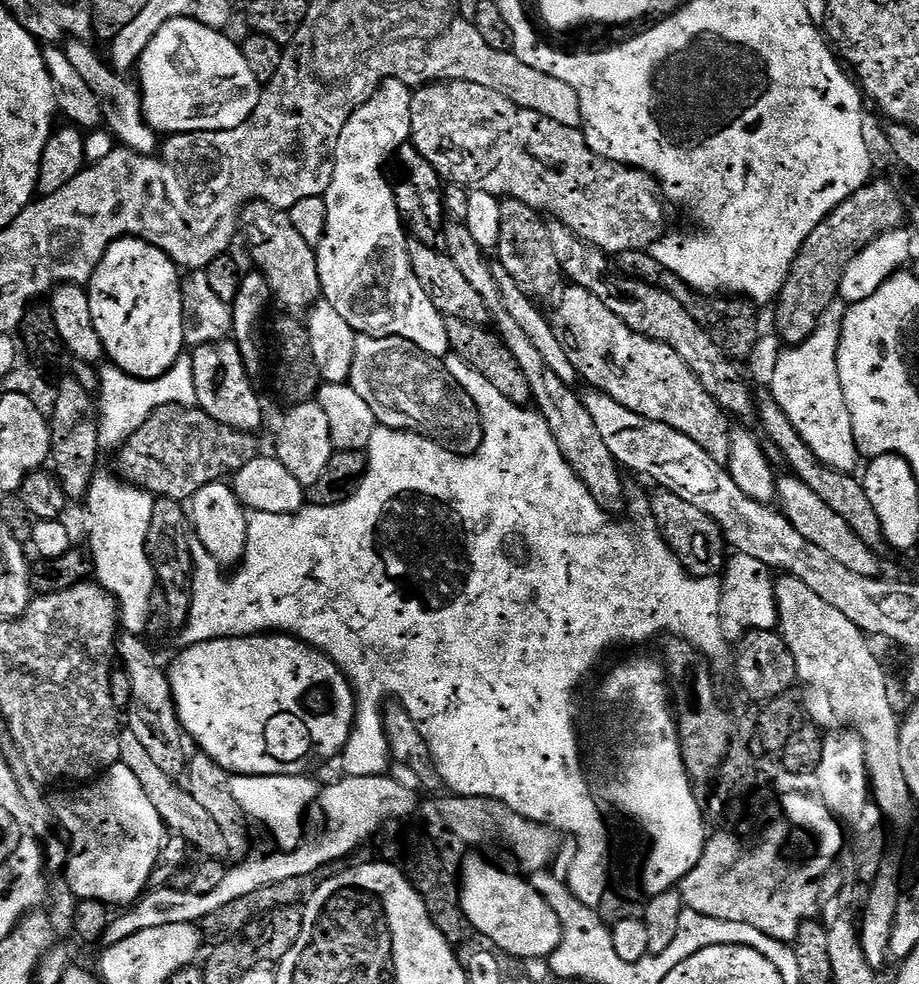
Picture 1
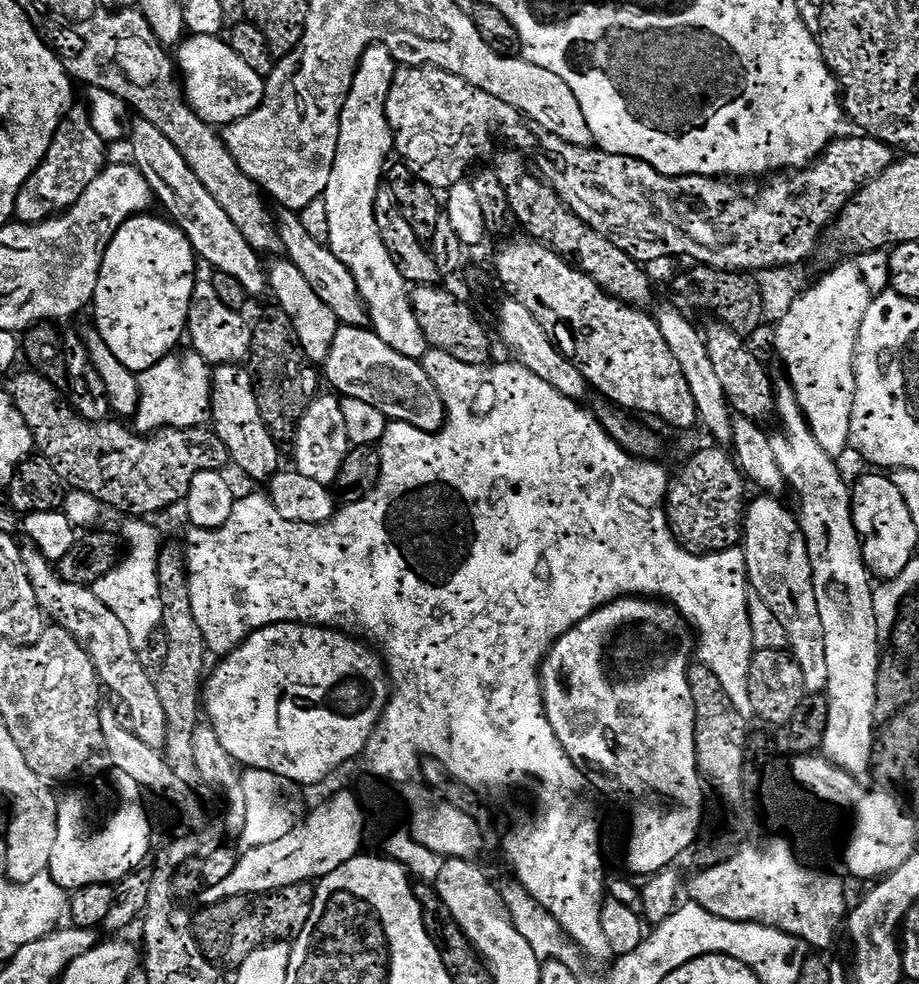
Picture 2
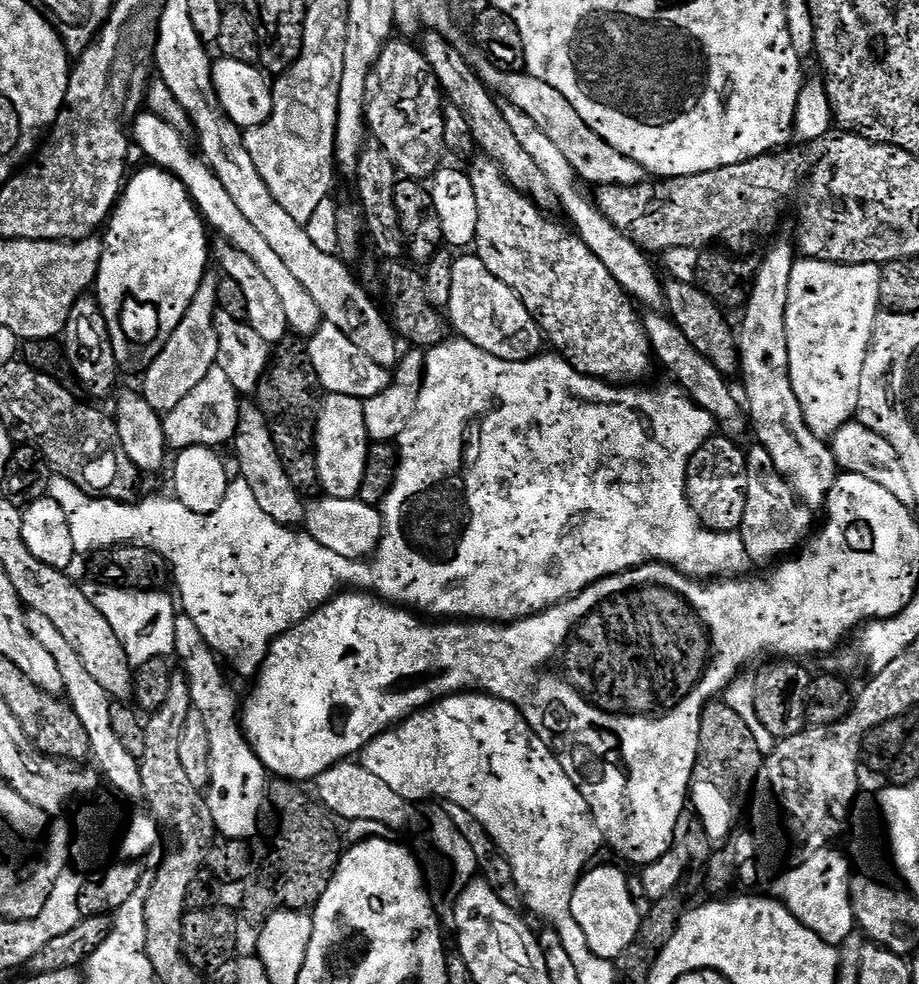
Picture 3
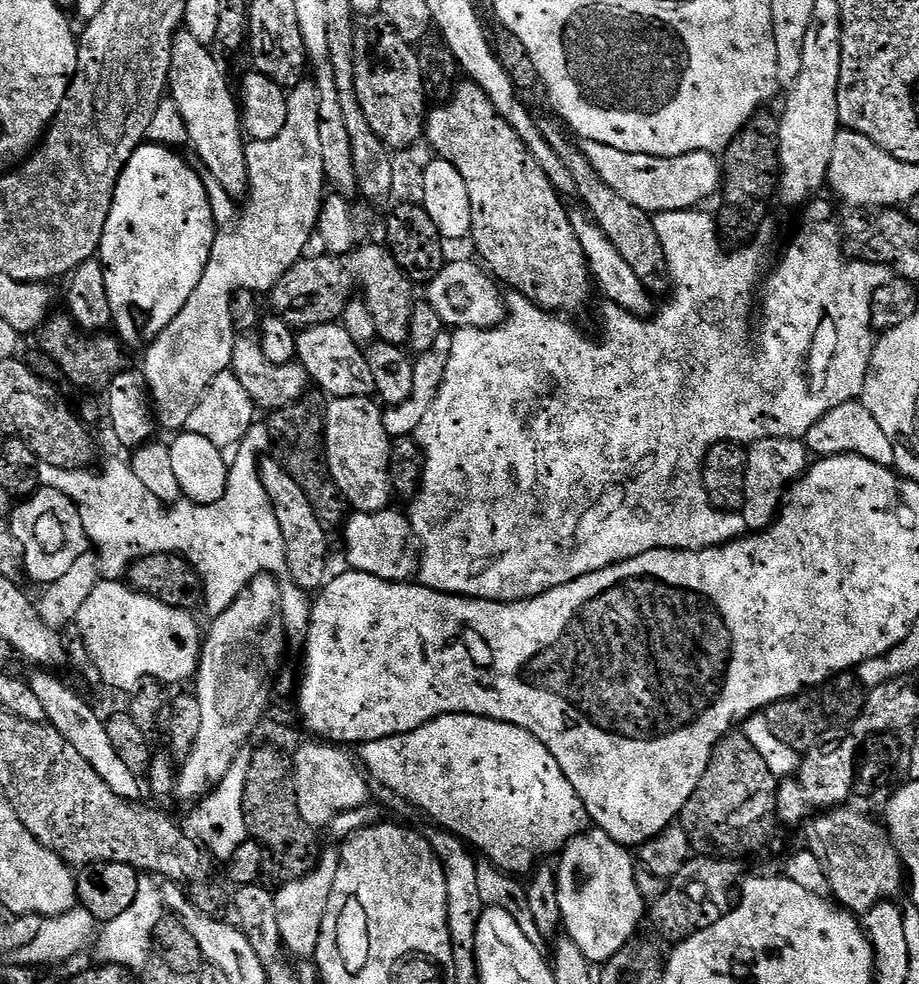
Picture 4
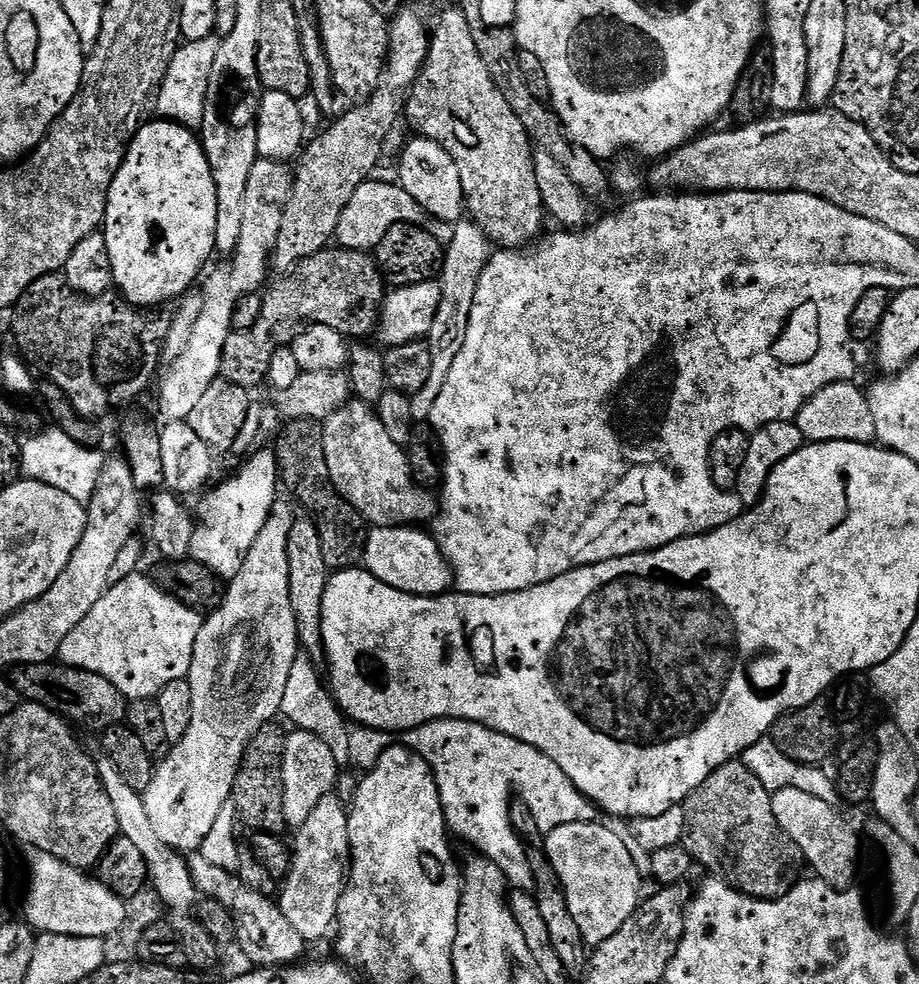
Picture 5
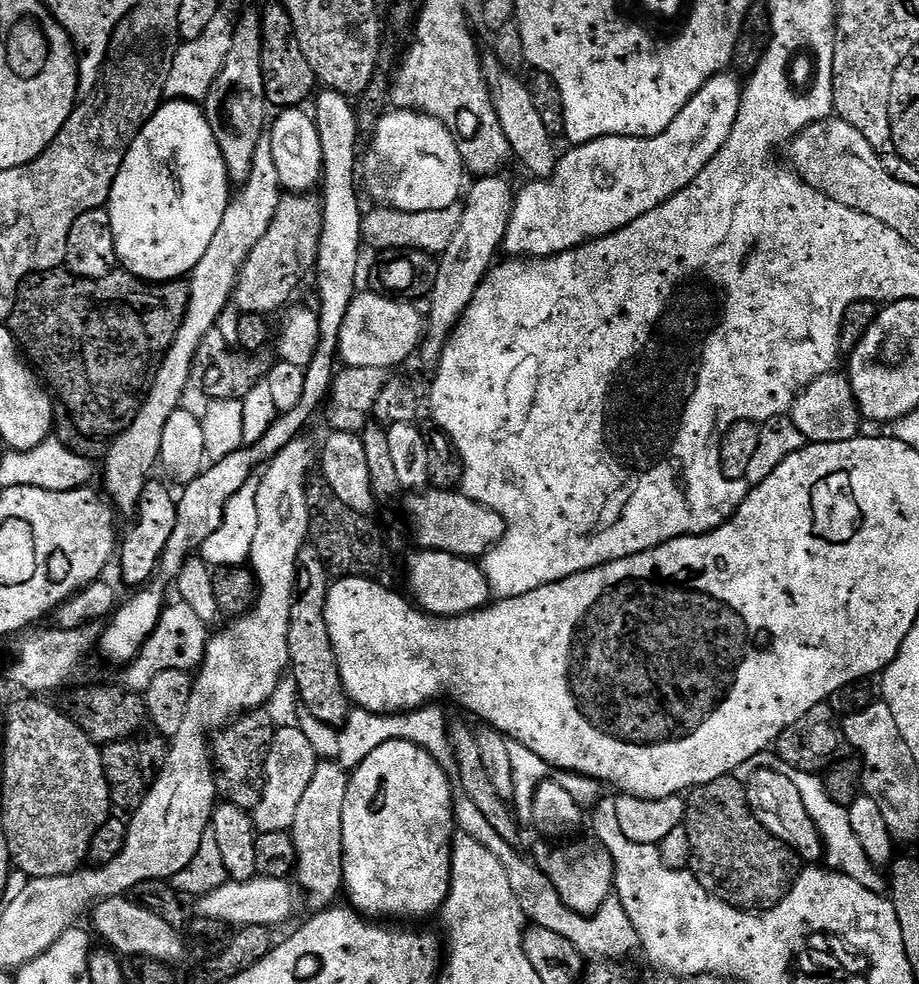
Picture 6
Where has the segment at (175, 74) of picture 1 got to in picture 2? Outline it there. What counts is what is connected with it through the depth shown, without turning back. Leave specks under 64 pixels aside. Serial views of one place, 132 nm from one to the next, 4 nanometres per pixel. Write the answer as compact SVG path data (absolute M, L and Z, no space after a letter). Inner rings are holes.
M193 36L179 45L178 68L182 73L188 105L213 126L227 126L246 118L264 101L265 77L258 75L220 36Z

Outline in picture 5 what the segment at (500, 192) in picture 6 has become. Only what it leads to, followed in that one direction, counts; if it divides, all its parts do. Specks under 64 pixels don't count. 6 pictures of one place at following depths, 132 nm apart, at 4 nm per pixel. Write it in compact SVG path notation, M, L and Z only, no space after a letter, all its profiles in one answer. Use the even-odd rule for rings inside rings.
M464 218L451 229L452 241L447 241L444 250L444 271L438 280L440 289L444 291L438 306L438 314L434 314L434 326L431 335L444 336L441 340L431 341L434 370L430 370L430 382L422 386L422 390L411 397L412 419L424 422L432 415L432 407L444 385L450 366L454 366L454 358L458 358L458 350L462 350L462 342L466 338L466 330L470 322L470 310L474 307L474 294L478 290L478 282L482 270L488 264L490 241L488 235L471 219Z

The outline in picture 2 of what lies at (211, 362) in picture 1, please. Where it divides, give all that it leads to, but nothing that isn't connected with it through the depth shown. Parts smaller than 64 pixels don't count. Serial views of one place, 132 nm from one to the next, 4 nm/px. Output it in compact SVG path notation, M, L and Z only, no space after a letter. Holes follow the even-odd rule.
M239 364L219 365L212 373L212 419L211 427L222 438L233 465L237 464L252 480L271 481L281 471L281 445L266 430L262 422L262 410L258 410L258 398L254 394L252 374Z

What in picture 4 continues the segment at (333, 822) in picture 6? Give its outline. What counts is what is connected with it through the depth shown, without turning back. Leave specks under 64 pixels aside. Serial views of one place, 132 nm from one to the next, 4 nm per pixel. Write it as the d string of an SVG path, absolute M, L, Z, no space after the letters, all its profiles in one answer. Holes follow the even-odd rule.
M335 847L319 853L316 867L296 880L284 882L281 888L275 889L276 913L278 914L278 930L282 930L284 947L293 957L312 958L316 955L318 938L322 930L322 918L326 914L326 906L330 902L330 894L334 886L334 878L340 869L340 854Z

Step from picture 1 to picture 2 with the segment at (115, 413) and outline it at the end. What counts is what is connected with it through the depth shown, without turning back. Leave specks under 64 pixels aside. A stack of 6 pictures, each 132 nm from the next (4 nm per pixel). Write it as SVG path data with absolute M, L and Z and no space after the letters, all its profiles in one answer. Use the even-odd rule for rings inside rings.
M185 352L181 360L176 354L169 354L150 370L139 373L140 401L134 417L137 433L152 434L166 428L203 428L211 421L213 369L197 352Z

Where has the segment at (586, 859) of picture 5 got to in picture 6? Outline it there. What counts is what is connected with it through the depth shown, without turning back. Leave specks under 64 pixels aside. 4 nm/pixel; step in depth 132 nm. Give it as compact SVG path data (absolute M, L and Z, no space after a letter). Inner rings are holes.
M589 838L589 840L580 840L577 842L577 844L564 844L568 842L560 842L557 844L560 844L557 846L549 846L549 848L546 850L546 858L542 862L542 867L544 870L544 873L548 875L550 878L550 882L556 889L558 890L558 894L562 898L562 902L566 902L568 906L570 906L574 911L581 912L584 915L591 915L594 912L597 912L604 903L606 903L607 900L613 899L614 896L614 885L616 883L616 863L612 860L612 851L602 843L597 842L595 839Z

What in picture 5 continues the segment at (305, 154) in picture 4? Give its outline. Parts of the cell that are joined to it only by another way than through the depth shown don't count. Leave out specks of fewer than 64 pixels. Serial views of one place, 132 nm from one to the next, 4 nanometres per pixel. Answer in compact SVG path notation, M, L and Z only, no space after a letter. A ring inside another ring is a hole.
M257 159L254 170L250 170L250 182L246 186L246 210L242 214L242 238L238 238L238 246L230 257L232 265L225 272L216 272L209 278L208 285L202 291L200 313L188 335L186 346L173 359L176 361L169 366L160 384L160 412L165 416L165 421L187 421L206 390L210 390L214 381L221 379L220 367L226 338L234 331L234 306L249 292L260 292L265 287L264 279L270 273L272 252L278 242L278 230L282 226L284 207L292 193L293 179L293 169L278 160Z

